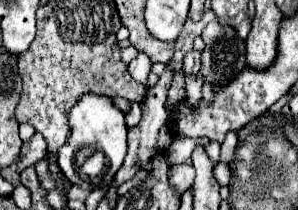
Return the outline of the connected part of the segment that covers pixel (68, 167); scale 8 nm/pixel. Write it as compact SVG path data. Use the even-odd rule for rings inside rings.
M84 95L78 105L74 105L74 109L70 111L70 135L66 139L66 143L60 147L58 151L58 165L62 167L62 173L74 183L74 185L80 185L86 189L86 181L78 175L78 167L76 167L76 155L82 147L94 147L98 151L102 151L108 159L108 169L104 173L104 183L108 183L118 167L122 165L124 157L126 157L126 149L128 149L128 143L126 143L126 133L128 133L128 127L126 127L126 121L124 121L124 113L120 109L116 109L112 105L112 99L108 97L102 97L102 95Z

